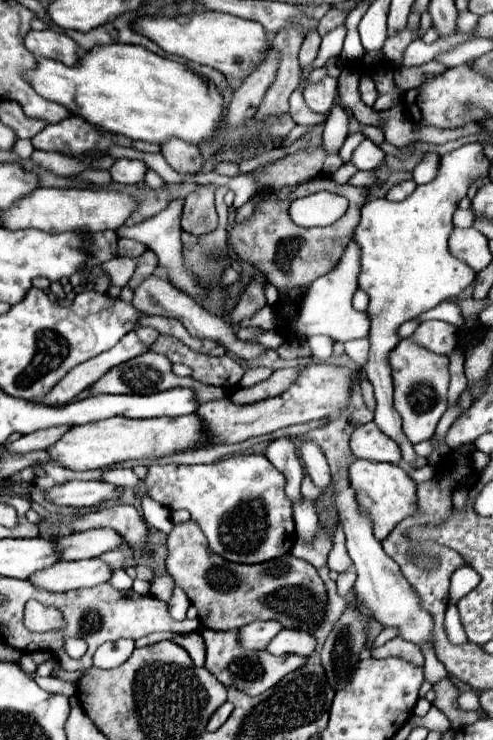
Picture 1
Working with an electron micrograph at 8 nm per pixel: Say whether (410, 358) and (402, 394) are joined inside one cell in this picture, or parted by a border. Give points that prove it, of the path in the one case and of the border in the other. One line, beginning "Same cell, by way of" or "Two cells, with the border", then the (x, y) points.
Same cell, by way of (409, 375)

